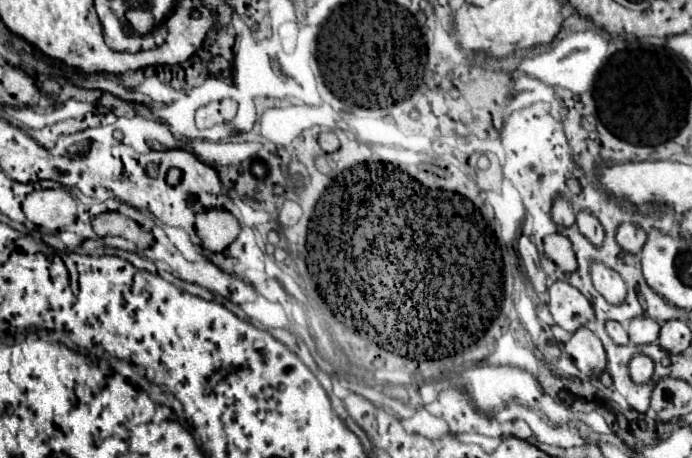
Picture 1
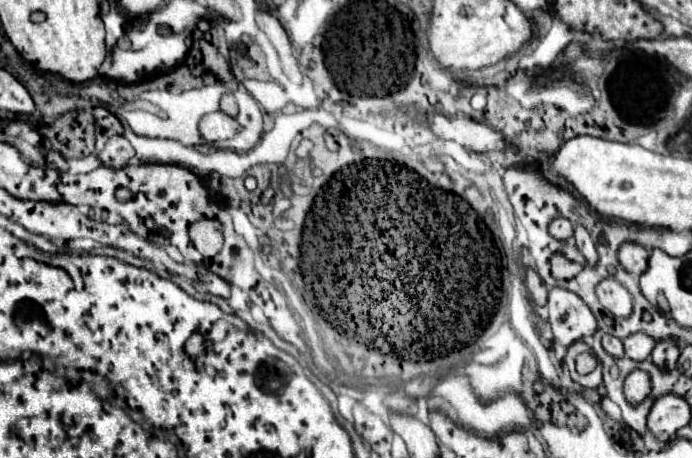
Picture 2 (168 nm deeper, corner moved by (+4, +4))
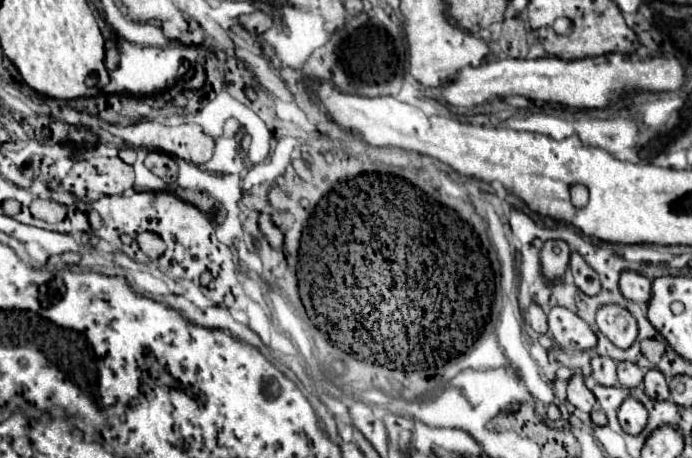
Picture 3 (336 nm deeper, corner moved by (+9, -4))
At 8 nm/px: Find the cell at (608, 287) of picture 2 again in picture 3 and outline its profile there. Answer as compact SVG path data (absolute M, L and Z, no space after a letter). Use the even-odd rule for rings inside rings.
M605 304L597 310L597 328L619 348L631 346L637 338L637 322L633 314L619 304Z

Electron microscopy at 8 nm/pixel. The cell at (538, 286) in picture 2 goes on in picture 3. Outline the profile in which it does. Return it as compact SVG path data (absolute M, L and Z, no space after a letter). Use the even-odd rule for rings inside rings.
M531 302L529 310L527 310L527 318L529 318L529 324L531 324L533 330L537 330L539 334L545 334L545 332L547 332L547 316L545 316L545 312L541 310L539 304Z

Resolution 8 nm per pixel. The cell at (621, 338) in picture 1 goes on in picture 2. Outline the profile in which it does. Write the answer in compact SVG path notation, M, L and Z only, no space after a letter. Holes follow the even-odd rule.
M610 334L602 336L602 346L604 346L604 350L606 350L610 356L614 356L614 358L622 358L622 356L624 356L624 346L622 346L622 342L620 342L618 338L610 336Z

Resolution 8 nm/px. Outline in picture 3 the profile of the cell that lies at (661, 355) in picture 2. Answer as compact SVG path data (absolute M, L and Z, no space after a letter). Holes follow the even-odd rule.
M647 370L645 374L645 392L651 396L651 398L669 398L669 388L667 388L667 380L663 376L661 370Z

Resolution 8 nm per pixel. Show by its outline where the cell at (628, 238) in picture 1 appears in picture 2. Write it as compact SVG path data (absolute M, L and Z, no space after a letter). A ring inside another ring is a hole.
M626 242L618 252L618 260L632 276L640 276L648 268L648 250L640 244Z

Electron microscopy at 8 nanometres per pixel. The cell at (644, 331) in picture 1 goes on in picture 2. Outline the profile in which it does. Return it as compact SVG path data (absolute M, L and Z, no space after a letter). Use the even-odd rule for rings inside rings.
M638 332L638 334L630 334L628 338L624 338L622 344L624 344L624 350L626 350L628 358L632 358L636 362L642 362L642 360L648 360L656 342L650 336Z

